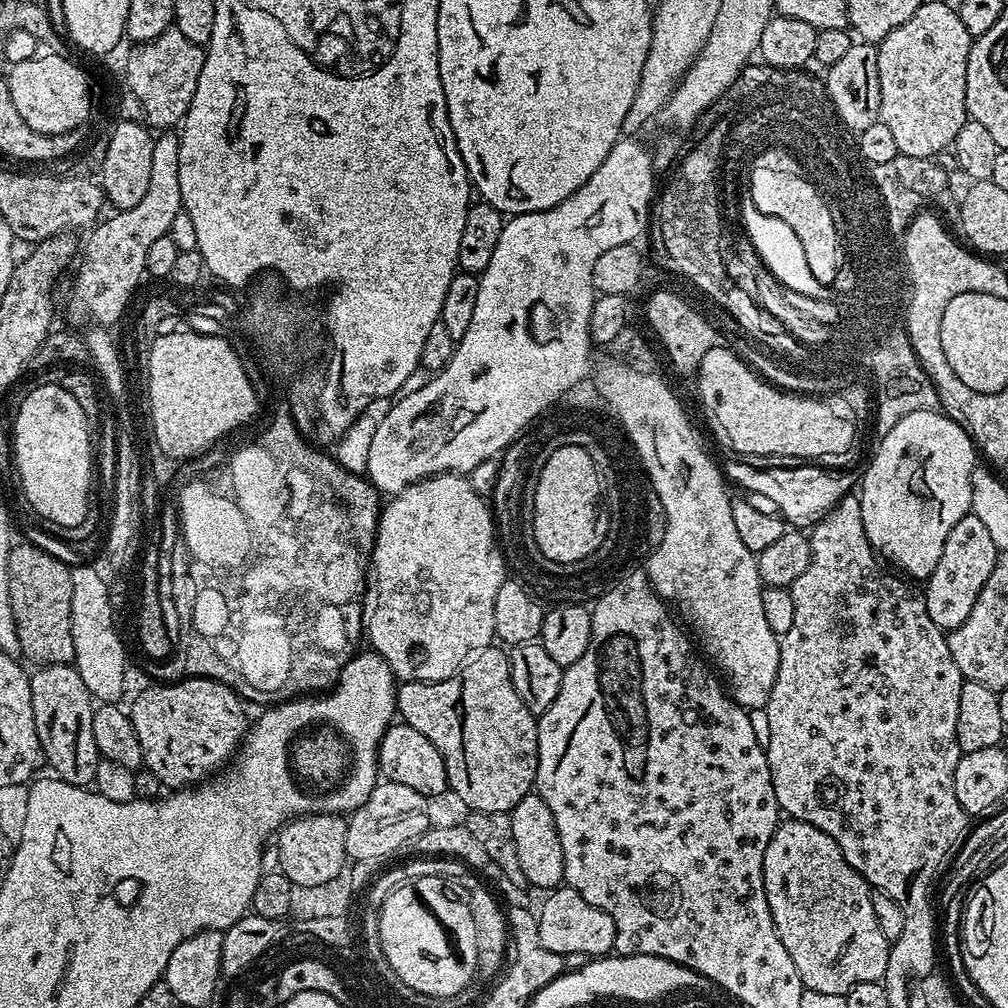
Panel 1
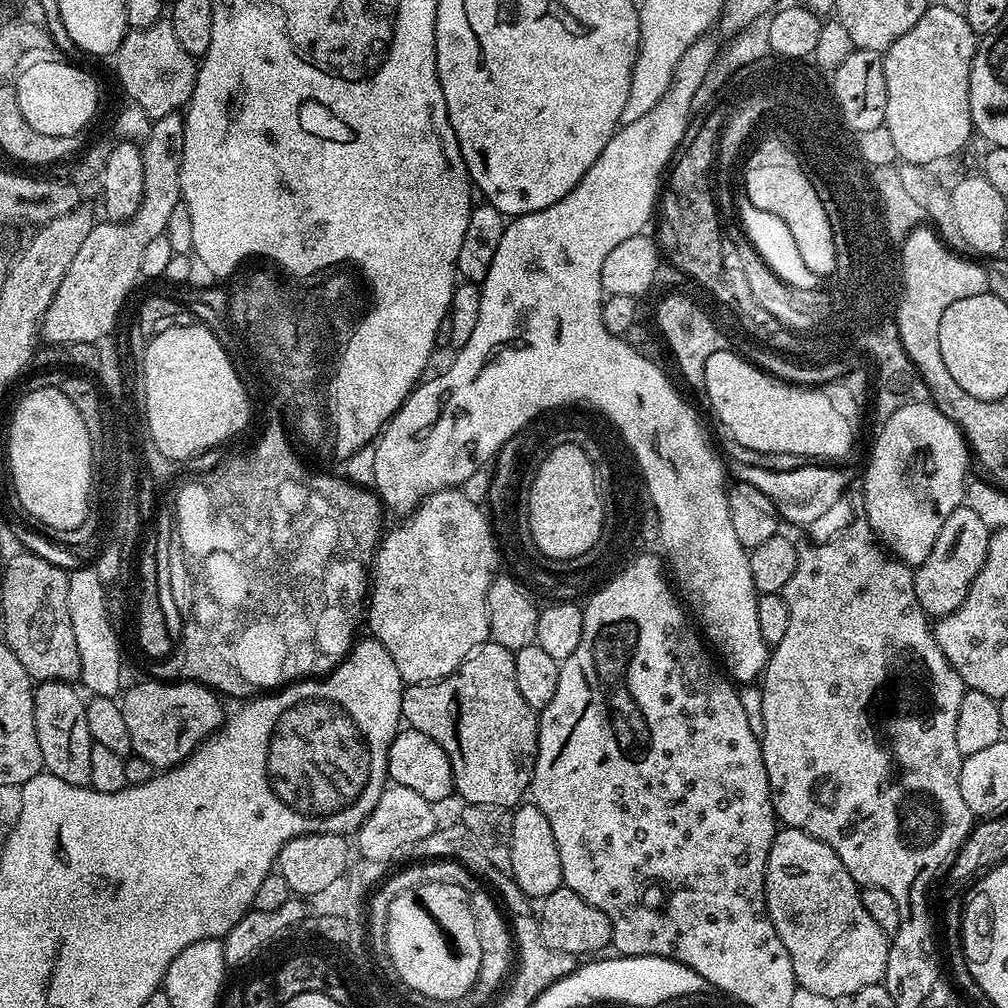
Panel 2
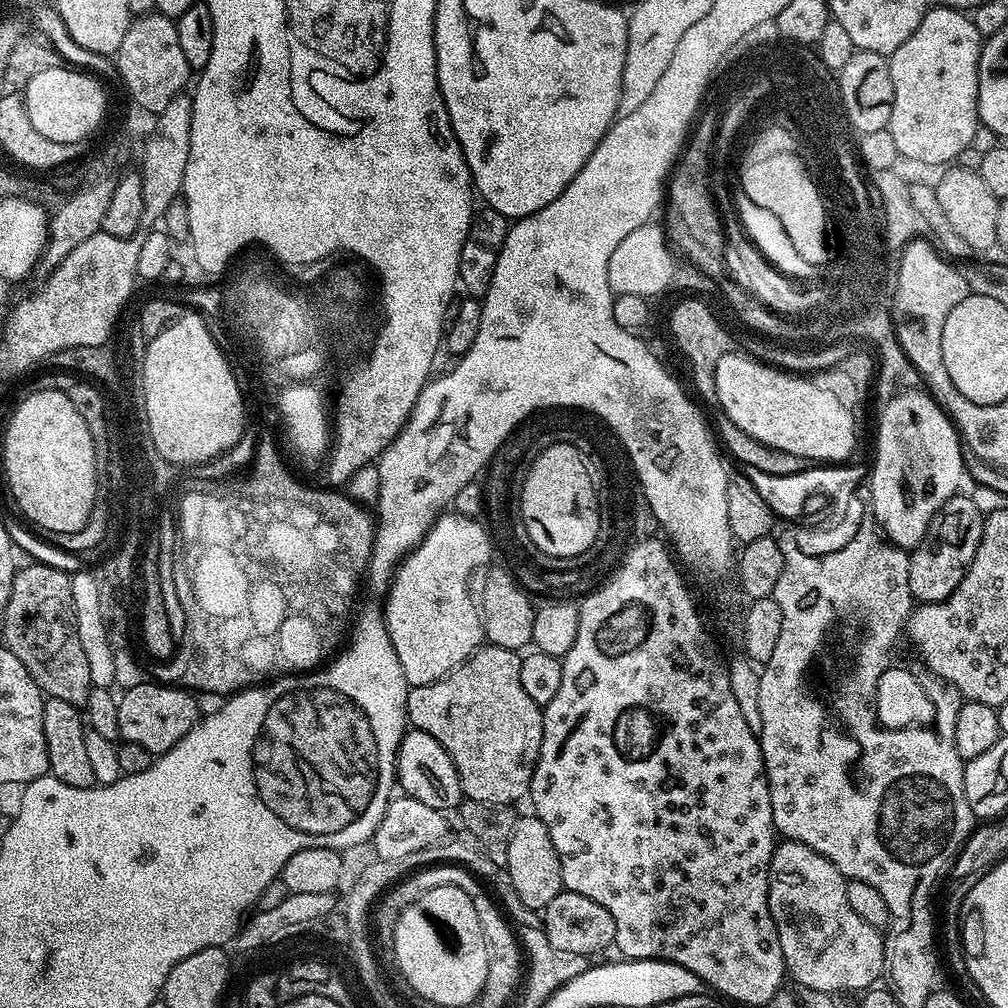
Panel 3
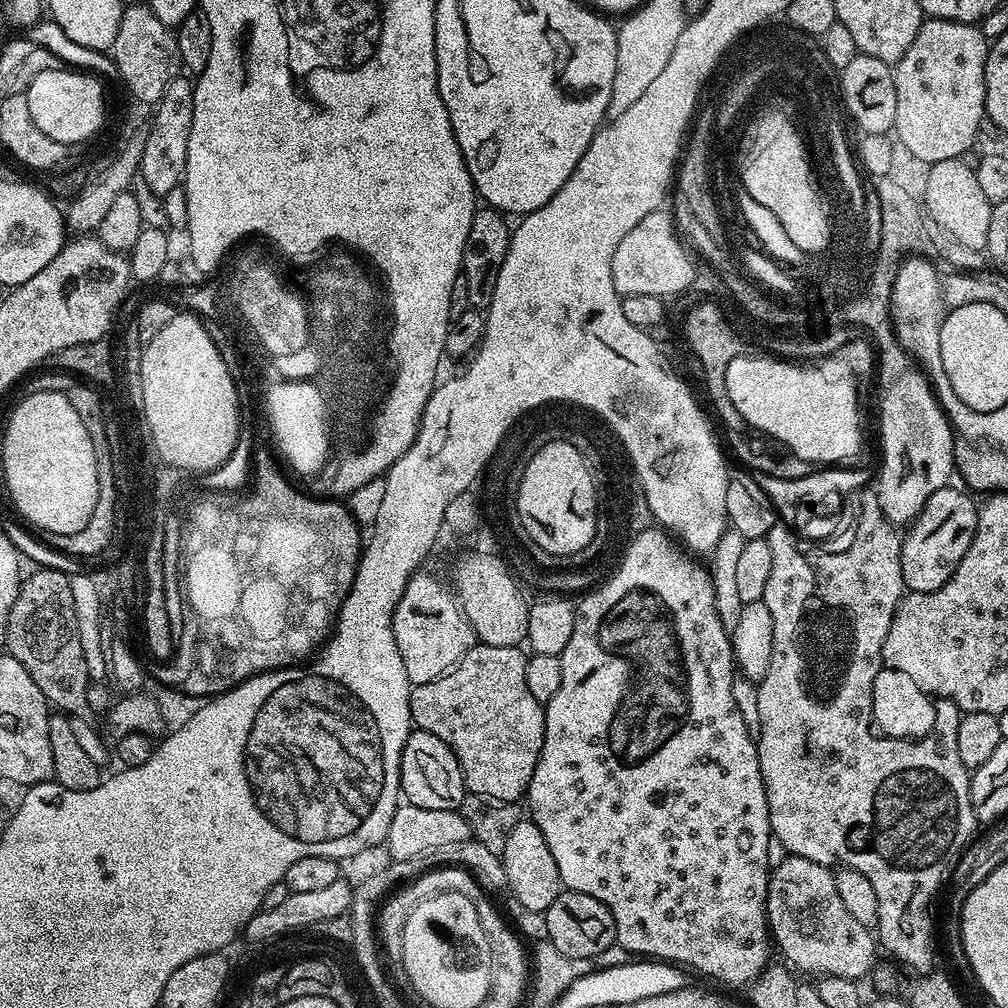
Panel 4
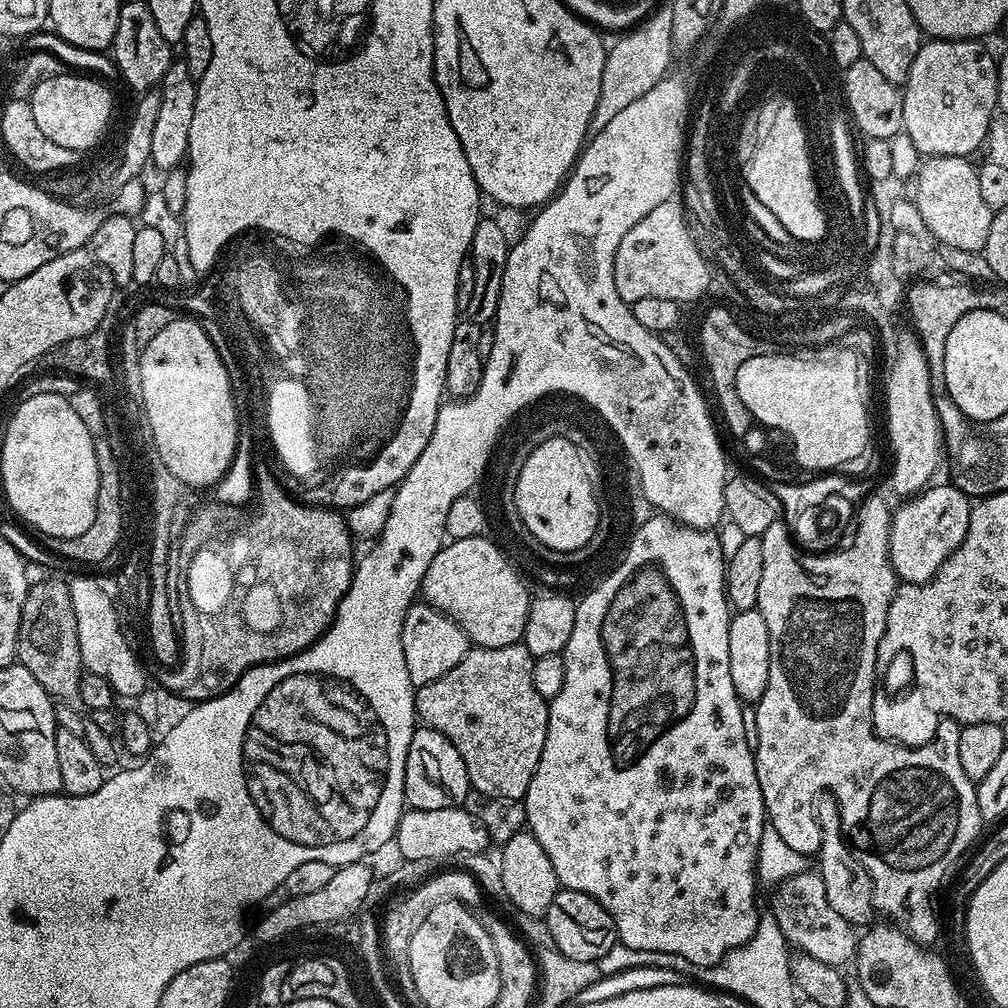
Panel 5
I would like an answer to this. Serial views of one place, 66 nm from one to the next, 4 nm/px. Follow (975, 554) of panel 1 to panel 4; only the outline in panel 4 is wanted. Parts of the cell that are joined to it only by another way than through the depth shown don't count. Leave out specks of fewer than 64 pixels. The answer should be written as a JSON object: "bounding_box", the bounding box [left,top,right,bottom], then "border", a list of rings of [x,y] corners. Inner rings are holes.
{"bounding_box":[900,487,978,592],"border":[[[952,487],[936,490],[903,533],[900,557],[902,578],[908,592],[933,592],[946,586],[958,562],[962,562],[966,550],[970,550],[970,542],[974,542],[974,530],[978,530],[977,501],[972,501],[963,487]]]}

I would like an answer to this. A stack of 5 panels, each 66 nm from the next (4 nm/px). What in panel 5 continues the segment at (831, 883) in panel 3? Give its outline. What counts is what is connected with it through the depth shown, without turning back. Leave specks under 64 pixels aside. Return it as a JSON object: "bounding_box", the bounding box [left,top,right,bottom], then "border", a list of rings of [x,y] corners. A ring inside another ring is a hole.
{"bounding_box":[770,870,857,966],"border":[[[805,870],[785,876],[779,882],[781,884],[772,896],[770,913],[781,927],[787,943],[797,953],[810,955],[819,962],[835,966],[843,966],[847,960],[849,963],[856,955],[857,929],[830,907],[830,902],[826,899],[826,886],[819,874]]]}

